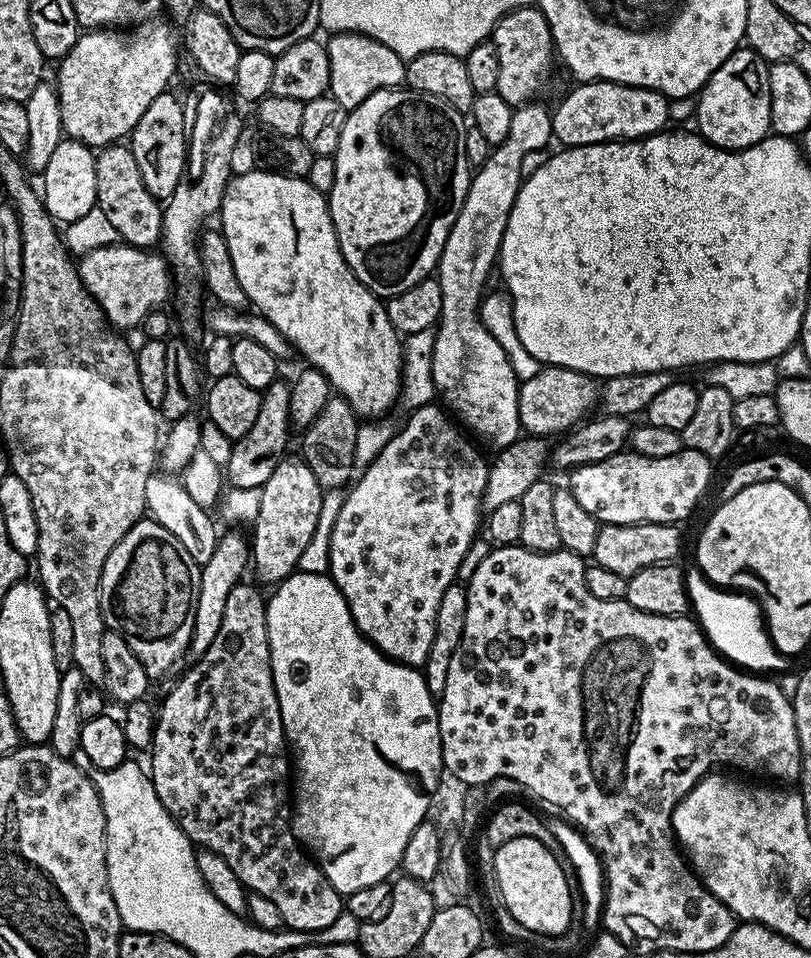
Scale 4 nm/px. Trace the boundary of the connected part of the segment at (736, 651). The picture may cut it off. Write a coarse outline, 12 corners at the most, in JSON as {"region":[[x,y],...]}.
{"region":[[693,571],[690,604],[717,652],[741,669],[780,672],[764,600]]}

